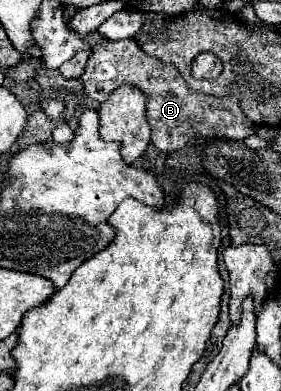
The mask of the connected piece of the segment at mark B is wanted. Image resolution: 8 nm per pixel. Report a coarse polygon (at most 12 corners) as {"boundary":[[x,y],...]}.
{"boundary":[[135,40],[93,48],[93,106],[131,84],[147,94],[151,142],[167,152],[245,140],[255,124],[227,96],[193,92]]}

